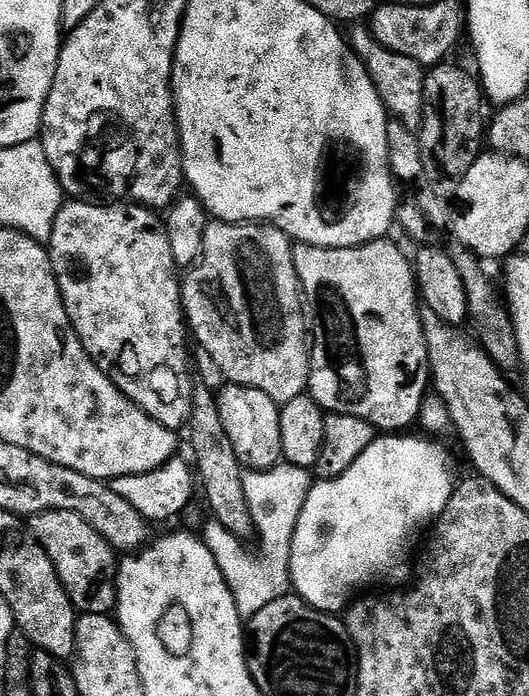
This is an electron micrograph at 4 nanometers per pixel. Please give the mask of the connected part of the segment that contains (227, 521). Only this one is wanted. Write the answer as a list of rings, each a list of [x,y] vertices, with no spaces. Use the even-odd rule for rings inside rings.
[[[196,386],[192,389],[191,428],[192,452],[196,455],[194,468],[202,481],[202,492],[204,488],[208,508],[216,515],[213,516],[215,523],[225,533],[233,532],[236,536],[253,535],[254,525],[244,489],[245,469],[242,467],[240,455],[234,450],[230,437],[226,434],[226,426],[222,426],[222,414],[218,414],[216,396],[208,388]]]

